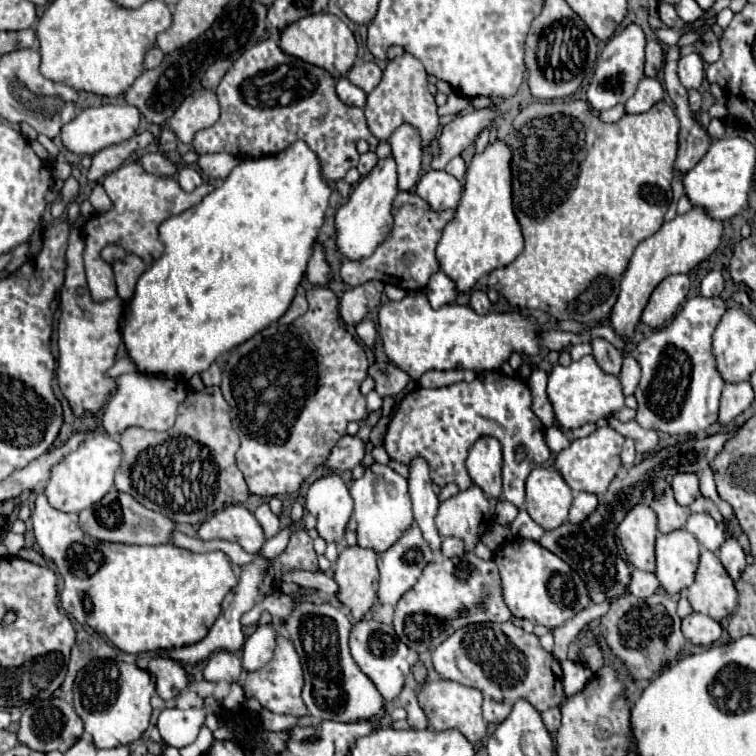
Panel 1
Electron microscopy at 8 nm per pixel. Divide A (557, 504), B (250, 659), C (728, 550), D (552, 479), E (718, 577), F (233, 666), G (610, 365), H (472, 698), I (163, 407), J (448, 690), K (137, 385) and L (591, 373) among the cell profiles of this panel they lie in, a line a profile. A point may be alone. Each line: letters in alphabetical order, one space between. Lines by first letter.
A D
B
C
E
F
G
H J
I K
L

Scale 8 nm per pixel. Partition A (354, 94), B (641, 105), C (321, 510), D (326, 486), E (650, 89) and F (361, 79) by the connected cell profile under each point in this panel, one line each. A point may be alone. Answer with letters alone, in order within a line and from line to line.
A
B E
C D
F

